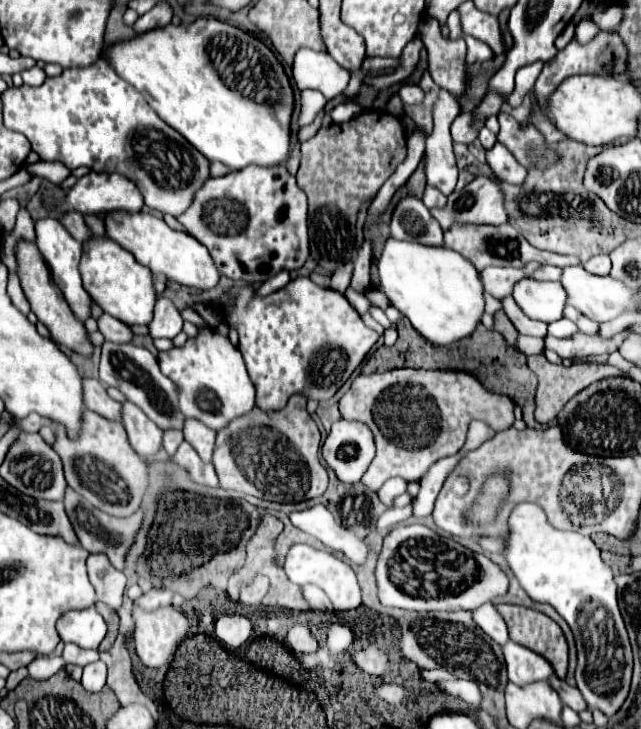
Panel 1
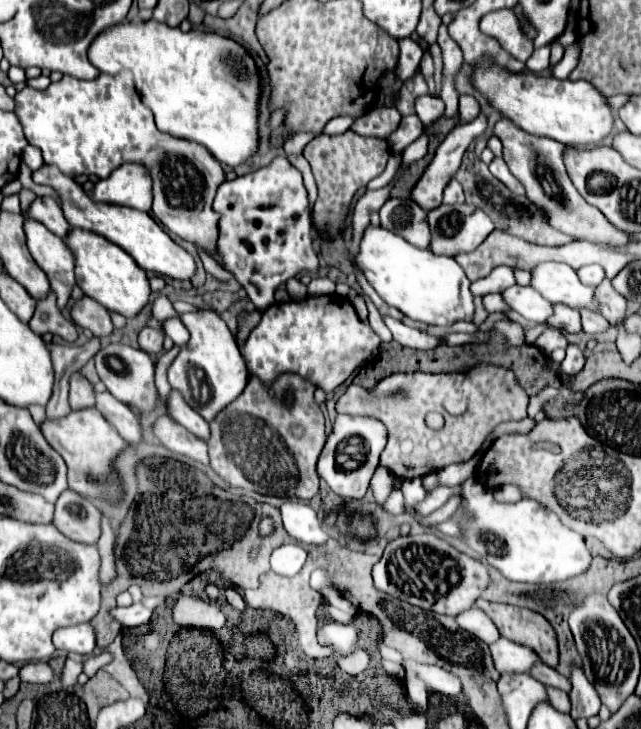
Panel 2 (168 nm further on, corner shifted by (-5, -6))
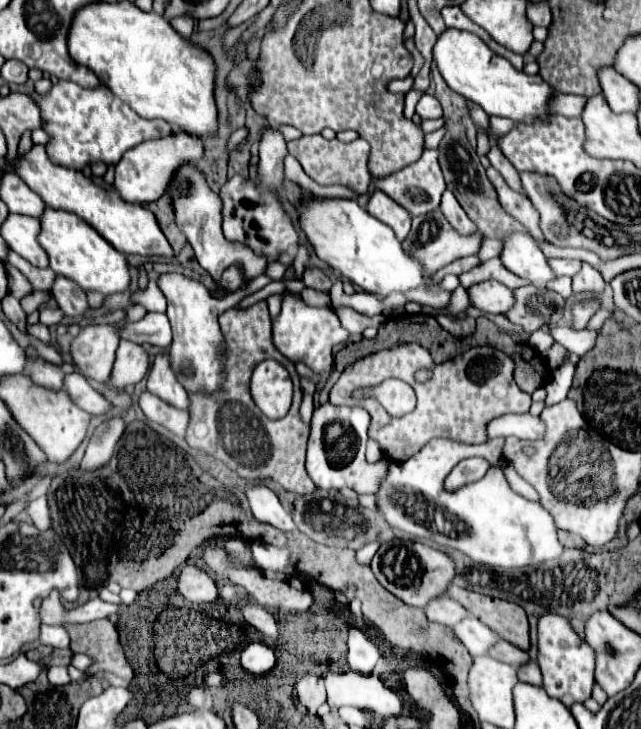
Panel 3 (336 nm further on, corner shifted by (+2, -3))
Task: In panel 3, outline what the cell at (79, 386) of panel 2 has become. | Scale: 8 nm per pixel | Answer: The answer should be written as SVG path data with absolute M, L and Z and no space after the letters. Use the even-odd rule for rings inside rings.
M43 359L37 361L27 361L25 373L39 385L39 387L47 387L51 391L61 391L63 389L63 381L65 381L65 373L59 365L47 363Z

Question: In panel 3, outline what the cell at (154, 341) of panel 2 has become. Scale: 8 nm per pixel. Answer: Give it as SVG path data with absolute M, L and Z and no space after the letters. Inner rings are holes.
M121 341L109 385L129 387L141 381L147 371L149 371L149 355L143 349L143 345L133 341Z

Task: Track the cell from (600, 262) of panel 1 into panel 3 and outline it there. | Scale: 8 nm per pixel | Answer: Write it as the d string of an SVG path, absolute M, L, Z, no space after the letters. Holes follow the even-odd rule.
M549 259L549 265L553 265L551 269L557 275L569 275L569 277L573 277L573 273L579 271L581 261L573 261L573 259Z

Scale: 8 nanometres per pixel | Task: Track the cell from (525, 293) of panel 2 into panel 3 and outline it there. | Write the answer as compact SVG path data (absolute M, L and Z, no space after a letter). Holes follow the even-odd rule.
M483 281L469 289L471 305L485 313L507 313L515 305L515 295L499 281Z

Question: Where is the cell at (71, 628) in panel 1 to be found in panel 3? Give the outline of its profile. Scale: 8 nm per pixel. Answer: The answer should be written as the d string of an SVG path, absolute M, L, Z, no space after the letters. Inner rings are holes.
M43 625L39 641L43 645L51 645L55 649L67 649L69 643L71 643L69 633L63 627L59 627L59 625Z

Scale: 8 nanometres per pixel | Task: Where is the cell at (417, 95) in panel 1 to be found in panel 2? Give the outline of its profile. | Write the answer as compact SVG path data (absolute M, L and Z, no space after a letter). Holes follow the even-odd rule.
M420 96L416 100L416 114L424 126L432 126L444 114L444 102L438 96Z

